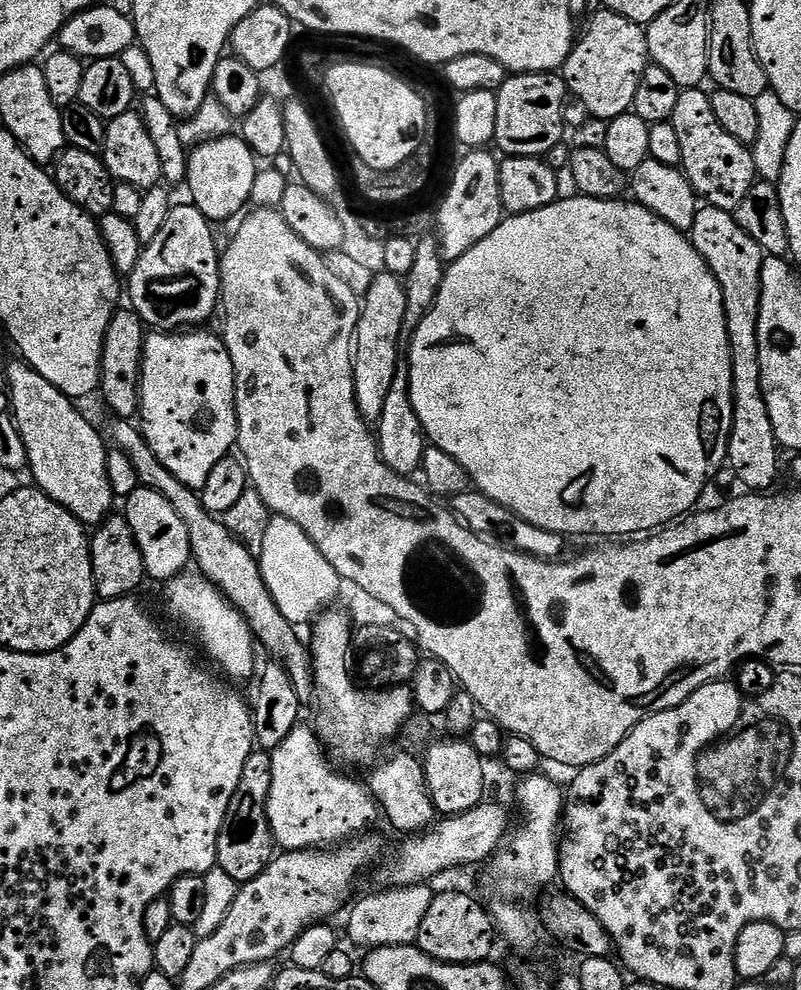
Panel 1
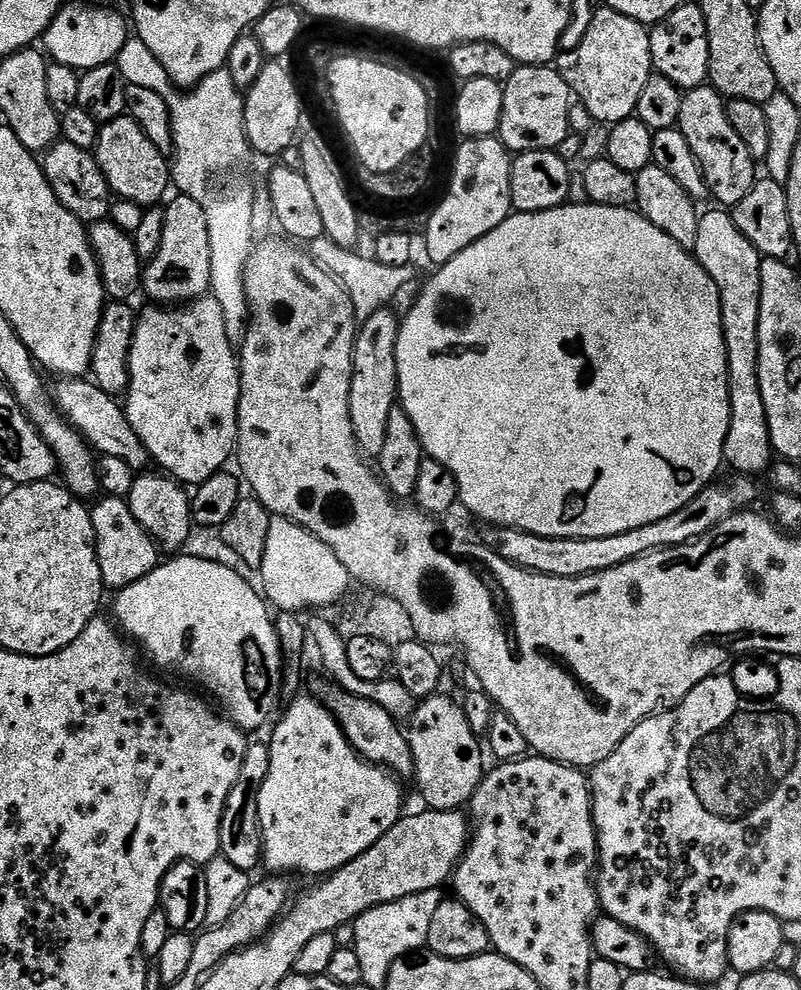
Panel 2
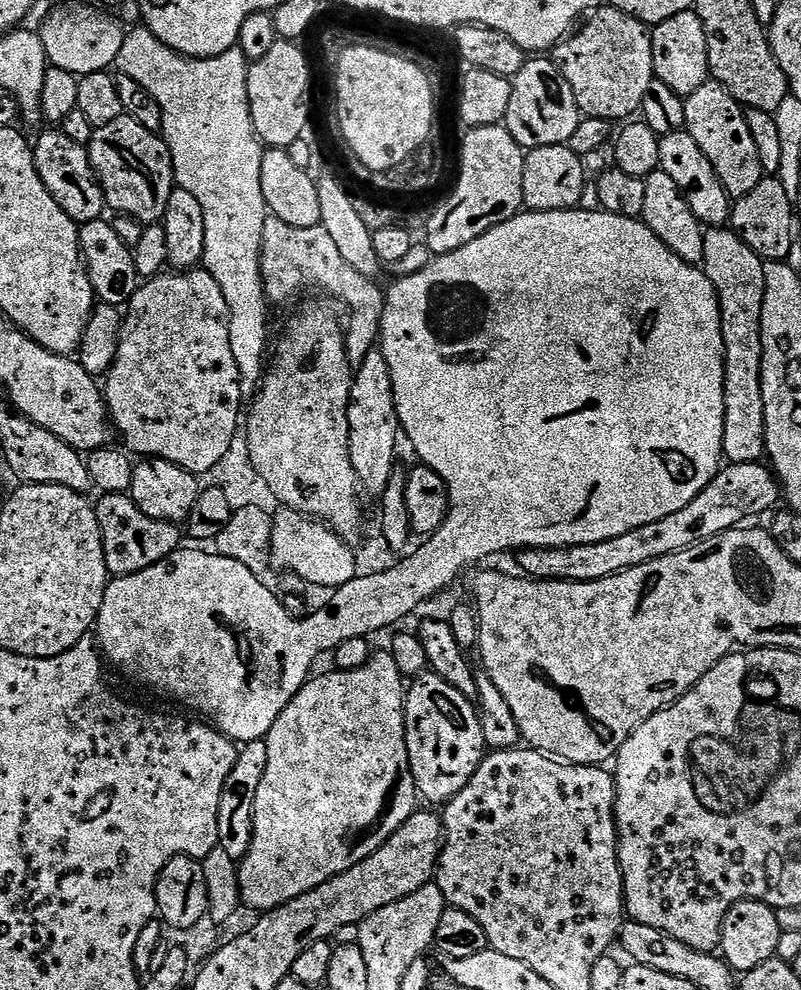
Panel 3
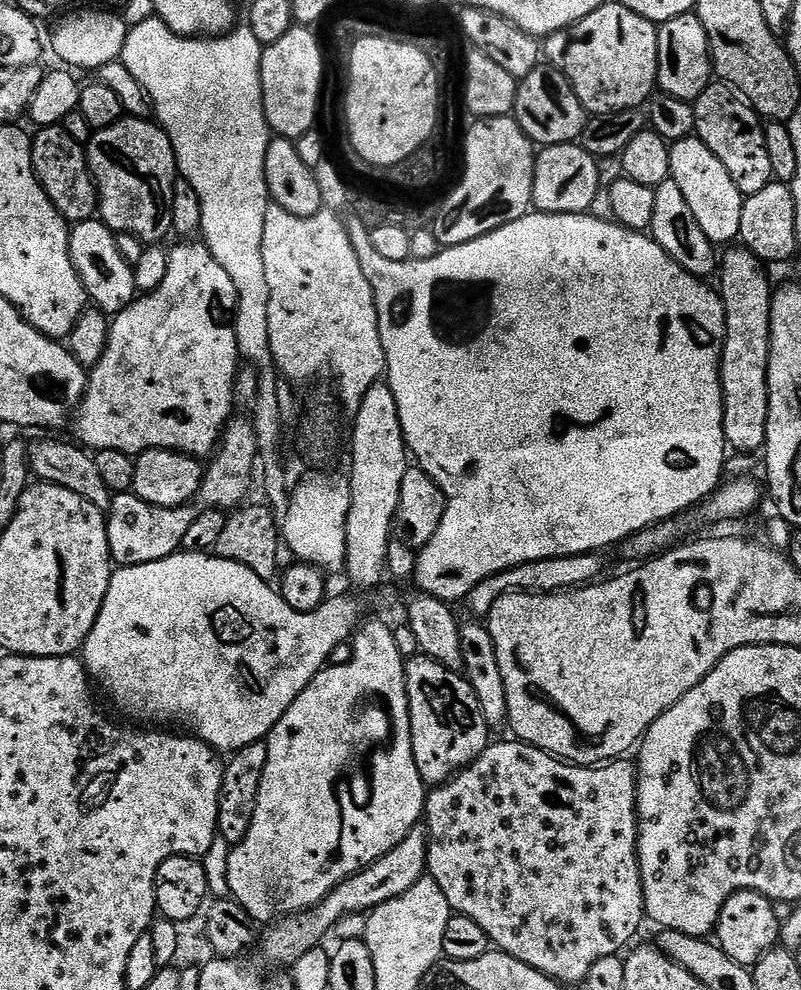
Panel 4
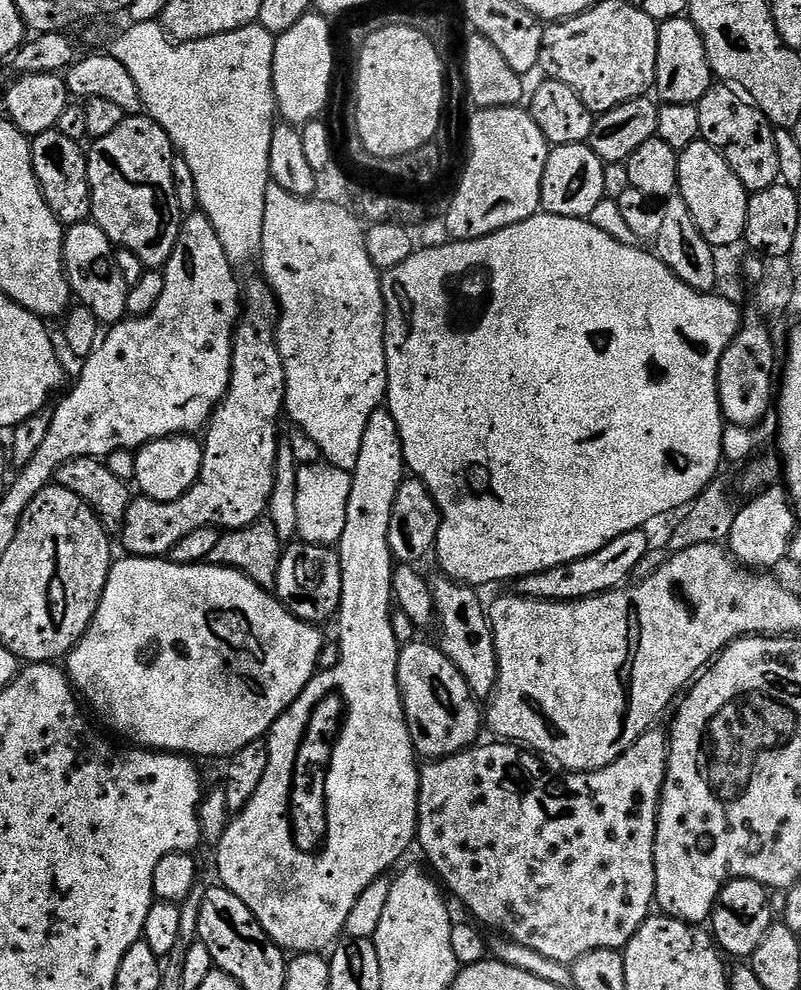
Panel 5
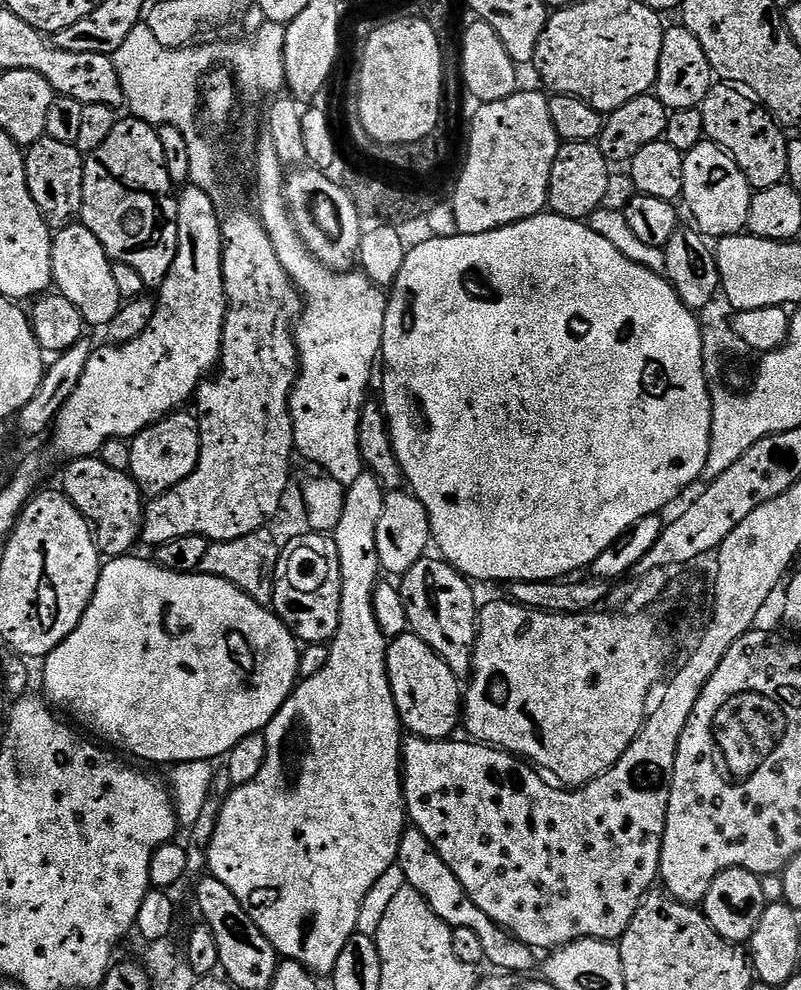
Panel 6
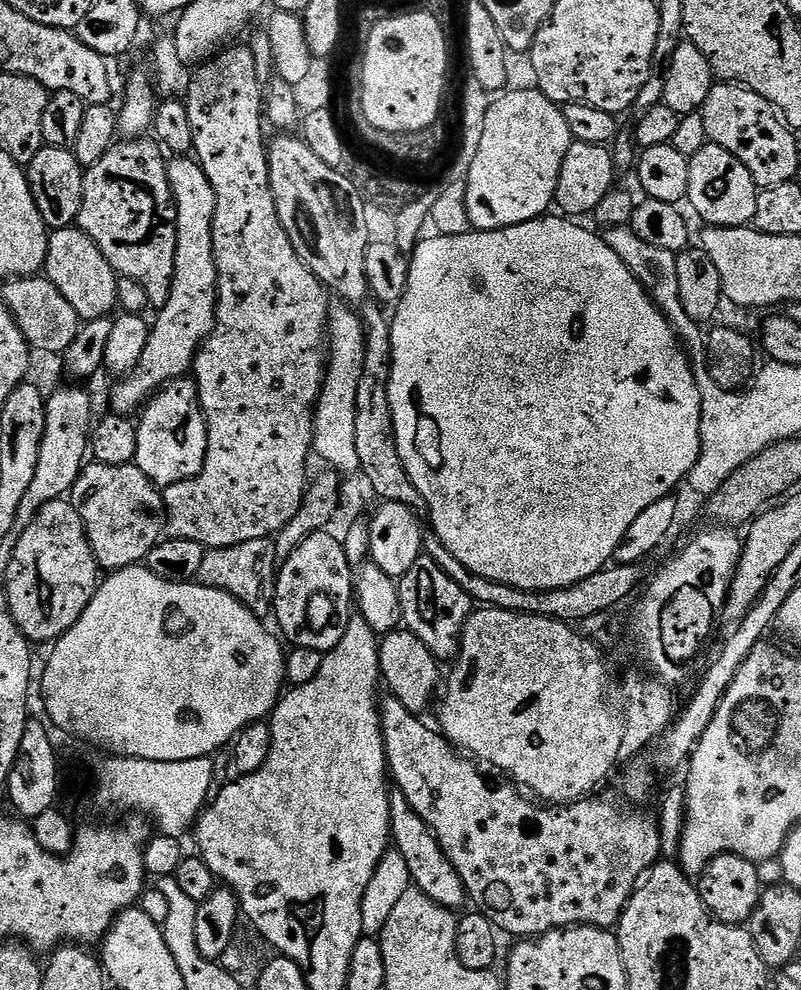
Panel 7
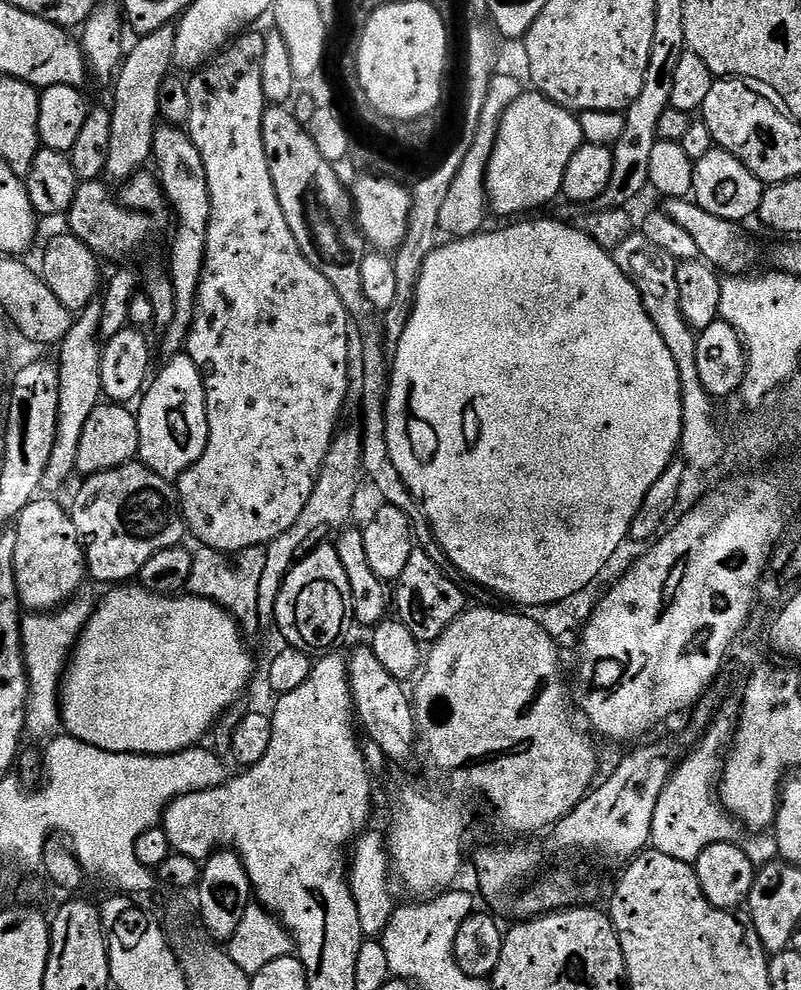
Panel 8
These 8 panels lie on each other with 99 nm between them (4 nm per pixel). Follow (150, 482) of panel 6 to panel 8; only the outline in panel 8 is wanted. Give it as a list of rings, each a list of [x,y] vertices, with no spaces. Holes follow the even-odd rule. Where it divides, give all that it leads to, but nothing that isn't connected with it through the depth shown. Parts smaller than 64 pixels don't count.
[[[176,354],[169,360],[172,361],[160,373],[157,371],[147,385],[139,401],[136,421],[139,463],[172,482],[202,458],[208,445],[208,411],[204,401],[204,380],[195,362],[187,354]]]

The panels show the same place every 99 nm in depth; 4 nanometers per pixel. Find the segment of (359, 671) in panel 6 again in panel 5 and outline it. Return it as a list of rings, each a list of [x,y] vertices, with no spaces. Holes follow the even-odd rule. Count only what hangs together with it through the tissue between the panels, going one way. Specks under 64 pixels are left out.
[[[377,410],[374,414],[370,414],[370,423],[366,425],[366,434],[362,434],[362,450],[358,453],[358,462],[356,468],[352,473],[352,489],[350,490],[350,502],[346,506],[346,522],[348,528],[342,530],[342,538],[338,545],[338,553],[340,556],[341,564],[341,600],[338,611],[338,619],[340,618],[340,637],[338,637],[338,643],[340,645],[340,661],[338,666],[334,666],[330,670],[325,672],[317,671],[316,675],[312,677],[310,683],[302,690],[302,694],[298,699],[292,703],[286,711],[280,715],[277,720],[272,724],[272,731],[268,733],[266,739],[268,741],[268,749],[270,750],[270,758],[266,762],[266,774],[262,774],[262,782],[258,786],[258,790],[254,790],[254,798],[250,798],[250,802],[241,812],[235,813],[229,819],[228,829],[222,834],[219,844],[215,845],[214,852],[216,852],[216,868],[220,871],[219,883],[223,887],[229,888],[234,894],[238,894],[238,898],[242,898],[242,902],[246,902],[246,907],[250,909],[250,914],[254,914],[254,918],[258,918],[258,922],[262,926],[265,937],[276,947],[284,949],[288,954],[299,954],[301,952],[319,952],[323,953],[325,950],[331,949],[333,945],[341,939],[344,927],[346,926],[346,918],[350,915],[354,904],[358,902],[359,895],[376,879],[383,877],[385,874],[391,873],[390,870],[403,858],[408,852],[408,847],[413,847],[414,841],[417,839],[416,834],[416,819],[418,818],[418,790],[420,789],[420,770],[421,765],[418,763],[418,757],[416,754],[416,747],[412,745],[412,739],[410,738],[410,730],[408,729],[408,723],[404,717],[404,707],[402,706],[402,698],[400,697],[400,687],[398,686],[398,658],[400,657],[400,650],[402,645],[394,638],[394,628],[392,626],[392,614],[394,611],[394,601],[392,599],[392,570],[394,567],[394,561],[392,558],[392,551],[388,545],[388,535],[390,534],[390,510],[394,510],[394,498],[398,494],[398,486],[406,478],[406,465],[404,463],[404,447],[400,441],[400,431],[398,426],[394,422],[392,413],[387,410]]]

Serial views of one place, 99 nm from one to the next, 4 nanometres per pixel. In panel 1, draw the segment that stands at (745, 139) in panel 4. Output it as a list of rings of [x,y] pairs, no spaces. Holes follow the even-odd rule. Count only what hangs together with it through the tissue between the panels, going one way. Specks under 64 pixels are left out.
[[[703,87],[683,89],[674,106],[670,122],[678,133],[678,147],[682,149],[679,167],[705,205],[735,213],[738,202],[746,198],[746,190],[758,179],[752,150],[749,145],[738,142],[734,134],[722,130],[718,118],[714,118],[712,97],[704,91]]]

